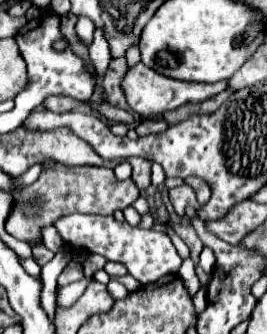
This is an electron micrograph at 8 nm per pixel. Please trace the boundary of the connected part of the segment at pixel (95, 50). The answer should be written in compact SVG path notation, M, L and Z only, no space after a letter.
M98 28L94 32L94 42L92 42L92 46L88 50L90 50L90 62L96 68L98 78L102 78L104 76L104 68L108 68L112 58L110 58L110 52L108 52L108 42L104 40L104 34Z

